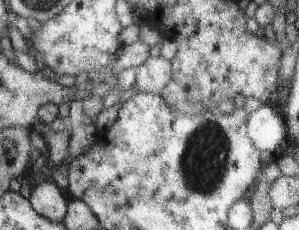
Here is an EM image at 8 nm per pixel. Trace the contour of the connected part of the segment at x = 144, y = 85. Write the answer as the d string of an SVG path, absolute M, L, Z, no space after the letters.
M164 56L151 58L138 69L137 82L135 88L139 92L153 93L163 97L172 82L172 62L166 60Z

